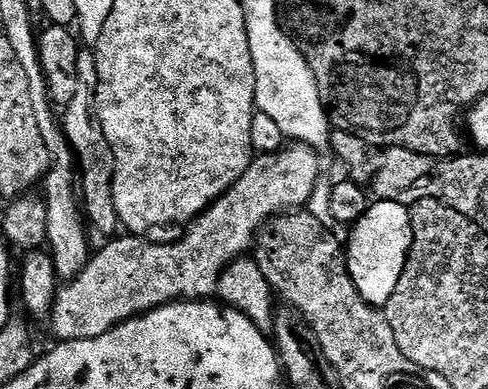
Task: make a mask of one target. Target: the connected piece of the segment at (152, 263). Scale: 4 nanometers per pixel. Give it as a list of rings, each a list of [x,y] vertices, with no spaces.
[[[297,142],[284,146],[279,152],[255,155],[241,178],[215,204],[210,205],[196,222],[185,229],[186,236],[172,241],[171,244],[153,244],[150,238],[133,234],[122,234],[106,242],[99,252],[97,249],[91,255],[78,276],[65,281],[59,287],[54,308],[48,317],[51,330],[58,335],[57,339],[64,341],[100,338],[100,334],[108,334],[108,330],[142,316],[162,304],[177,304],[180,298],[200,300],[213,297],[217,293],[223,270],[232,261],[245,257],[253,249],[254,241],[266,221],[291,210],[305,209],[309,205],[310,196],[314,193],[315,186],[320,183],[318,156],[315,149]]]

